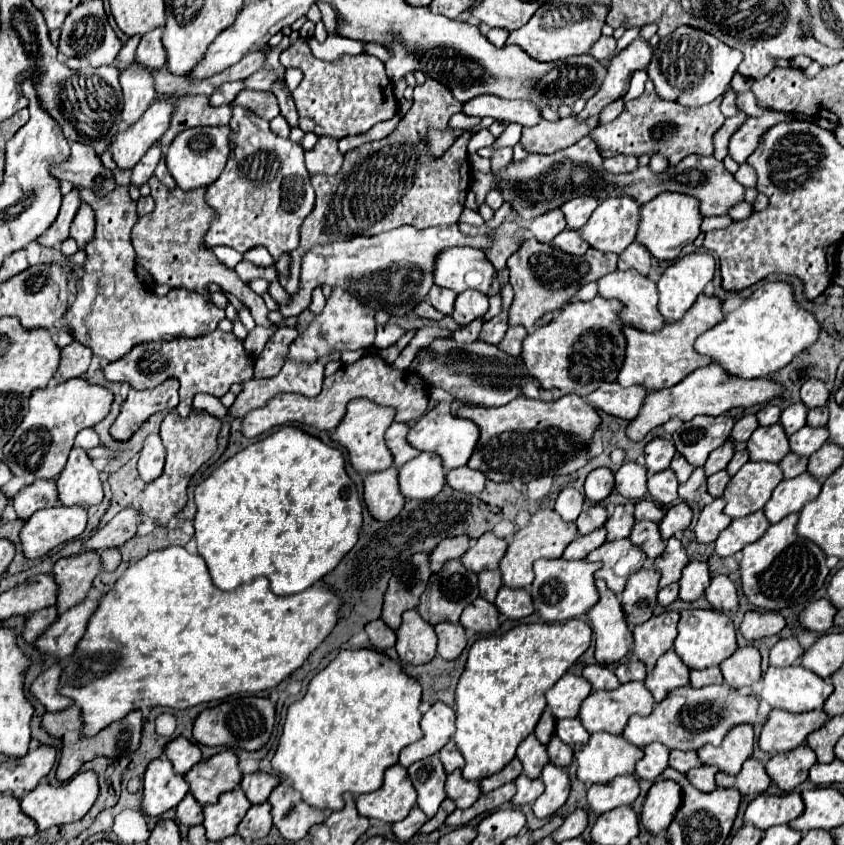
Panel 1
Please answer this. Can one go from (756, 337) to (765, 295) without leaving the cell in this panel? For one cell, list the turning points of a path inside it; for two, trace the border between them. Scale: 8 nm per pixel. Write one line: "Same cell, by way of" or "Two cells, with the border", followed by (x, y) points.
Same cell, by way of (754, 330)

